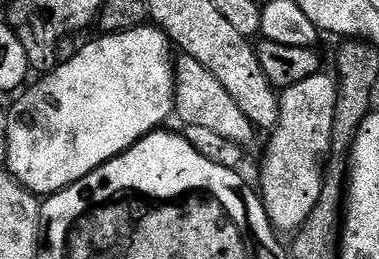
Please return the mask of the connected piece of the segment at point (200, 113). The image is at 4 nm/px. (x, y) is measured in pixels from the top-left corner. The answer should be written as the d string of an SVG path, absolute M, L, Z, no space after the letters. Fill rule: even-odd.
M181 54L178 57L173 74L173 106L176 119L181 119L182 125L203 126L206 130L215 130L215 134L219 134L221 138L248 146L253 140L255 129L247 114L239 110L238 104L231 99L231 94L227 94L227 90L223 90L223 85L213 77L211 70L206 70L190 56Z

